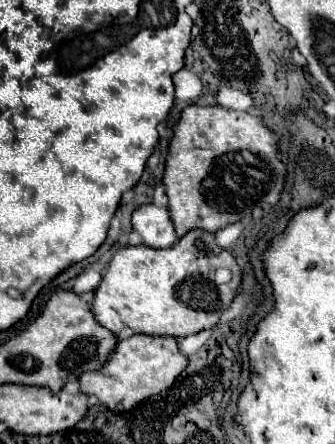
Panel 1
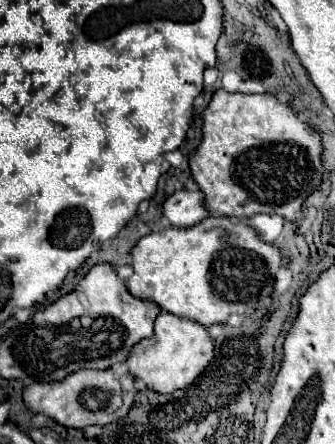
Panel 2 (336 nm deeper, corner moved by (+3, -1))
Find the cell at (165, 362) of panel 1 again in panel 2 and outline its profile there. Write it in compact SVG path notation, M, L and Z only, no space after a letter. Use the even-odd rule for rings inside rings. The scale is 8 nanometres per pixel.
M163 310L155 320L153 336L135 344L127 362L129 362L129 370L139 380L143 380L149 390L169 394L189 386L209 366L213 356L215 356L213 340L203 324L197 324L195 320L181 318L175 314L171 316L171 312Z

